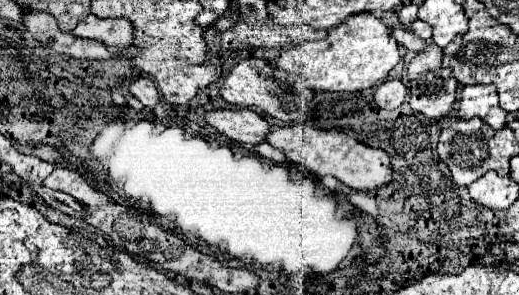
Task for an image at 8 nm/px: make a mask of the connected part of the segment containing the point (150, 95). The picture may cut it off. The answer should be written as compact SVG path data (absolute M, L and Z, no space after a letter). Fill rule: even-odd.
M139 77L139 79L133 79L131 85L129 85L129 91L131 95L135 95L145 107L155 107L155 103L159 101L159 91L155 87L155 83L149 79L149 77Z

